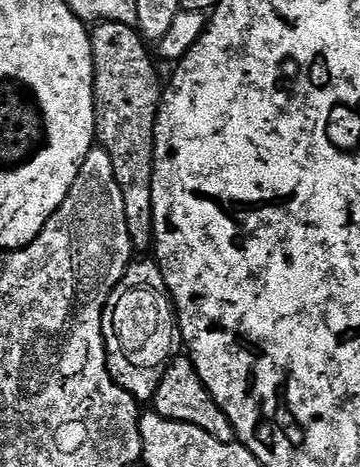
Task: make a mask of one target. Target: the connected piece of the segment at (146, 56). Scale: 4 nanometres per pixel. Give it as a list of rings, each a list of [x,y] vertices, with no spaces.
[[[103,21],[98,24],[99,28],[94,28],[91,31],[91,48],[93,49],[93,69],[95,70],[95,133],[97,136],[98,146],[104,147],[105,150],[109,153],[109,157],[113,161],[113,173],[117,177],[117,185],[121,185],[123,187],[123,200],[125,201],[125,225],[129,225],[129,237],[131,238],[132,248],[136,252],[139,251],[147,251],[150,252],[152,250],[154,241],[155,241],[155,230],[153,229],[153,193],[151,192],[151,182],[153,181],[153,169],[155,168],[155,122],[157,121],[157,113],[159,112],[159,100],[161,98],[161,79],[159,83],[159,75],[155,72],[155,63],[156,60],[153,58],[151,60],[151,55],[147,50],[149,50],[148,44],[145,42],[142,35],[139,34],[138,30],[132,24],[129,23],[118,23],[117,21]]]

